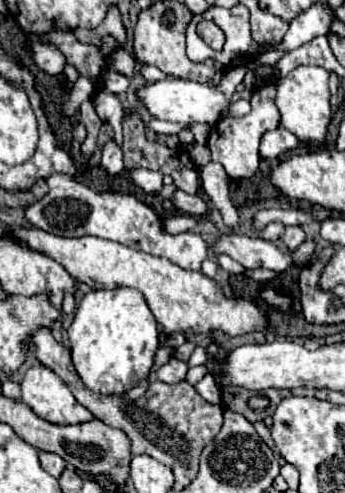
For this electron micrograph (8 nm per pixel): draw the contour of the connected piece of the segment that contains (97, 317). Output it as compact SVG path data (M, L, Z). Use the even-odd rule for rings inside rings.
M136 288L92 290L82 296L76 318L68 328L72 362L82 382L98 394L128 392L136 380L146 378L158 350L158 322L144 294ZM104 378L114 382L100 382Z

